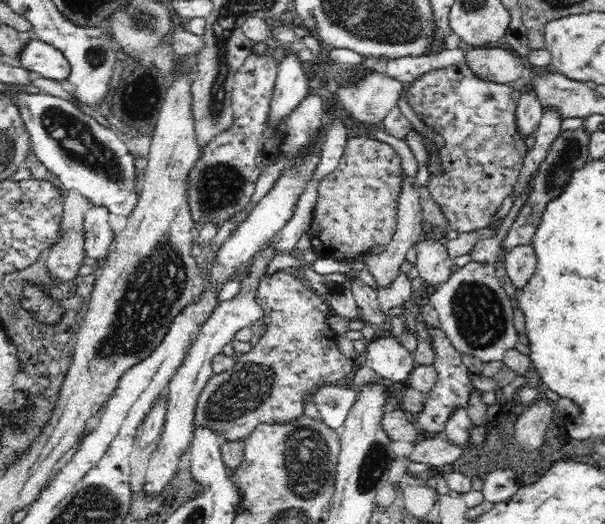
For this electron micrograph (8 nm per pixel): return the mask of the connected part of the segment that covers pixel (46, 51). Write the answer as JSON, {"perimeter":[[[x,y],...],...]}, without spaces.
{"perimeter":[[[32,38],[19,53],[21,67],[36,71],[45,79],[61,81],[71,76],[71,64],[61,50],[46,41]]]}

